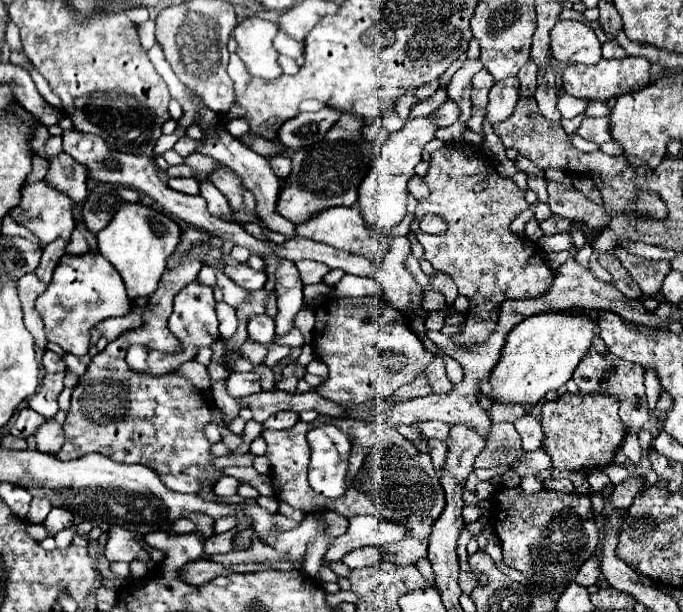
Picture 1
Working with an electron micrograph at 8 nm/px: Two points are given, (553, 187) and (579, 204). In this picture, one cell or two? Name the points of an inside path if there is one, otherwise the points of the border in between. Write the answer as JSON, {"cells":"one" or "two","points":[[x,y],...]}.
{"cells":"one","points":[[564,197]]}

